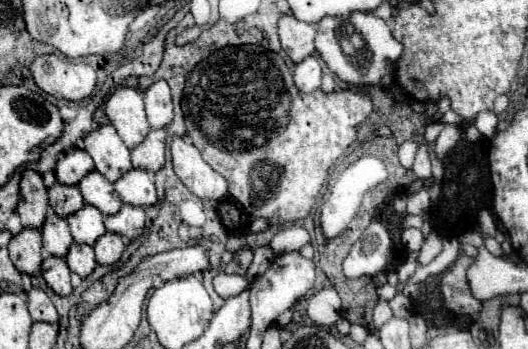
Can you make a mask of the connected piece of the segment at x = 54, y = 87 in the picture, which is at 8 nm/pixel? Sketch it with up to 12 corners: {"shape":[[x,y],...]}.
{"shape":[[41,55],[29,67],[45,93],[81,101],[97,73],[87,63]]}

